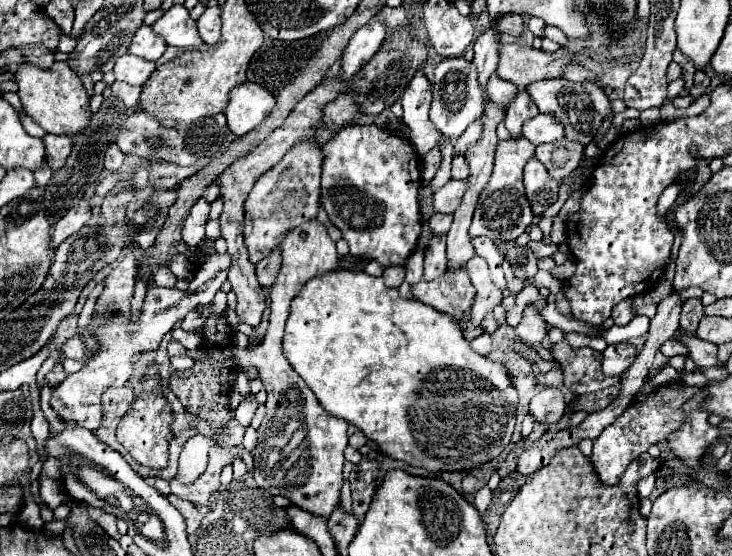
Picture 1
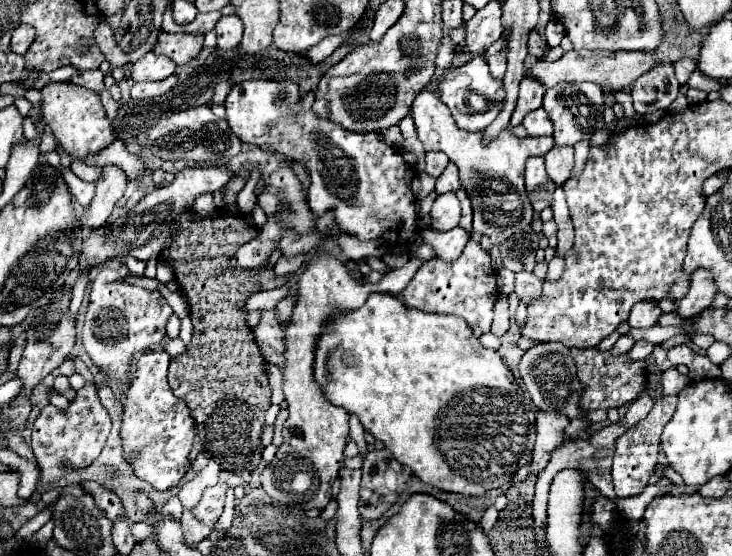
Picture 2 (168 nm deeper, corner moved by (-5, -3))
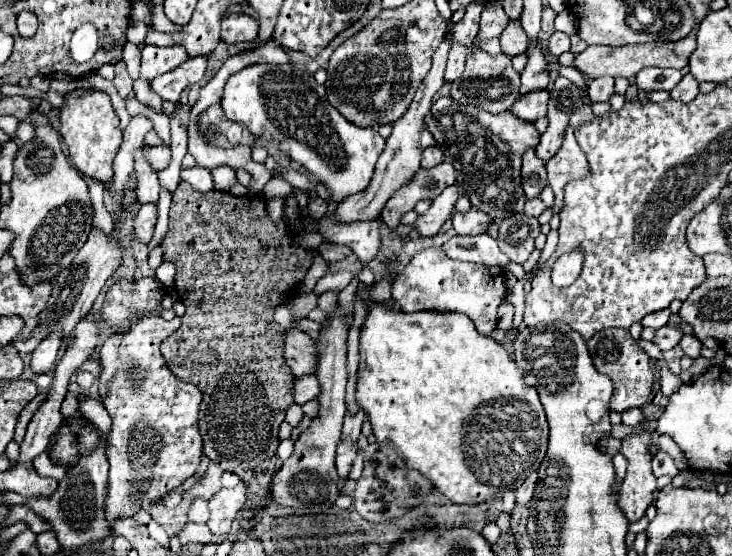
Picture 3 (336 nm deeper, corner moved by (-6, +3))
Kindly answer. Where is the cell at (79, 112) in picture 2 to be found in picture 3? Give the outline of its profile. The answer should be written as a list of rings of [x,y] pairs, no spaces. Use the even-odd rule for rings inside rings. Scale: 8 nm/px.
[[[71,92],[65,96],[59,116],[59,132],[69,148],[69,160],[87,176],[101,184],[107,184],[113,176],[113,158],[121,146],[123,132],[119,128],[119,116],[115,114],[111,100],[105,92]]]

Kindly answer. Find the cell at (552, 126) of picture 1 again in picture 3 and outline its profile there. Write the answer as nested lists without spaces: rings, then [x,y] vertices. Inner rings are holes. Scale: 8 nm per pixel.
[[[533,90],[533,92],[521,94],[515,100],[511,112],[517,118],[521,118],[521,120],[535,122],[537,118],[547,116],[547,100],[549,100],[549,92],[547,90]]]

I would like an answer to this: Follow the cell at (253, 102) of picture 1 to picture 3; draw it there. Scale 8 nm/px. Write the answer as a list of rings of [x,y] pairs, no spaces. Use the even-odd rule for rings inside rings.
[[[263,62],[263,64],[247,66],[247,68],[231,74],[225,84],[225,90],[223,90],[221,106],[223,106],[225,116],[231,122],[245,124],[257,138],[263,138],[265,142],[277,146],[279,150],[289,154],[293,160],[303,164],[311,174],[317,176],[319,182],[323,182],[327,186],[327,190],[331,192],[331,196],[337,202],[343,202],[347,196],[361,192],[369,184],[369,180],[373,176],[375,162],[385,148],[385,140],[377,130],[359,128],[353,122],[345,120],[329,104],[325,86],[317,84],[309,72],[305,72],[303,68],[299,68],[295,64],[267,64],[267,62]]]

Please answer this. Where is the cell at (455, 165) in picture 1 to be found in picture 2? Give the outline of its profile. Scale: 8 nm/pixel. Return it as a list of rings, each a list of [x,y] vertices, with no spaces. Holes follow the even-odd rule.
[[[450,162],[444,170],[444,174],[438,178],[438,184],[436,184],[436,192],[438,194],[444,194],[444,192],[450,192],[450,190],[458,190],[460,188],[460,176],[458,176],[458,166],[454,162]]]

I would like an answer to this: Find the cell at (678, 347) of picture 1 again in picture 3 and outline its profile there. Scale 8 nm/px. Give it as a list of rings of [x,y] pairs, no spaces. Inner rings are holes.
[[[683,336],[683,340],[679,342],[679,346],[683,348],[683,352],[687,354],[687,356],[691,356],[691,358],[697,358],[699,354],[701,354],[701,348],[703,348],[703,344],[695,338],[695,336]]]

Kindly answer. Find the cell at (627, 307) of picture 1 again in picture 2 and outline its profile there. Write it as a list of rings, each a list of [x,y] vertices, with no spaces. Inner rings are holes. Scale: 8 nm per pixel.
[[[638,302],[628,316],[628,324],[632,328],[650,328],[656,324],[658,316],[660,316],[660,306],[658,302]]]

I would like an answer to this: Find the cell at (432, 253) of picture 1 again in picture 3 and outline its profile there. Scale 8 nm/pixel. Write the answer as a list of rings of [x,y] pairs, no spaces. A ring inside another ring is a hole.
[[[471,208],[465,214],[453,214],[453,228],[457,234],[483,234],[487,232],[489,224],[493,224],[493,218],[477,208]]]

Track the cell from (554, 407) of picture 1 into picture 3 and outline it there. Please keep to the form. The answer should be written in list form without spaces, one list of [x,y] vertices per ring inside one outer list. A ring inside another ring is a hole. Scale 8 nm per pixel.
[[[529,476],[527,482],[523,482],[523,486],[519,486],[515,490],[515,502],[517,504],[527,504],[531,500],[533,490],[535,490],[535,480],[537,480],[537,476]]]

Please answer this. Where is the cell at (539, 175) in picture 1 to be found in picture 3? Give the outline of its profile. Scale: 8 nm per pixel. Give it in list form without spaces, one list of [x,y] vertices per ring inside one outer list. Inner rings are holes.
[[[527,148],[523,154],[523,164],[521,164],[521,186],[527,198],[539,196],[539,192],[547,184],[547,172],[545,164],[537,160],[535,148]]]

